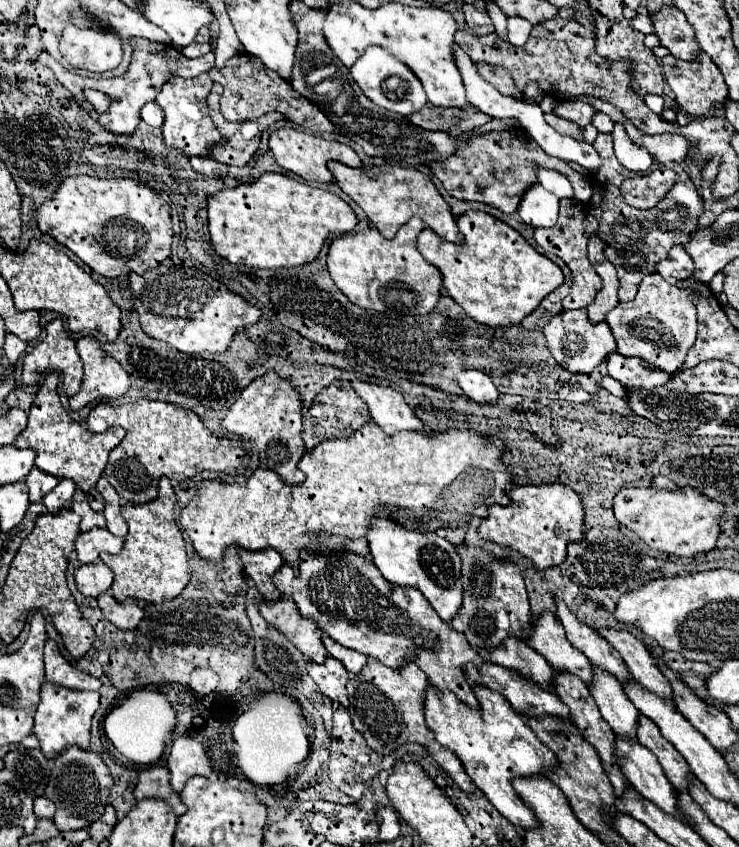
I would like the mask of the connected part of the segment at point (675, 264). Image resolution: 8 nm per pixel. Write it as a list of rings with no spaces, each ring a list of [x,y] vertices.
[[[678,244],[668,252],[668,258],[656,266],[656,272],[662,274],[668,282],[680,282],[682,278],[686,280],[694,272],[694,262],[684,250],[684,246]]]

